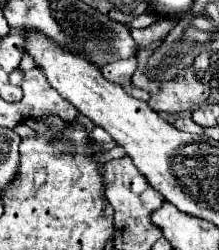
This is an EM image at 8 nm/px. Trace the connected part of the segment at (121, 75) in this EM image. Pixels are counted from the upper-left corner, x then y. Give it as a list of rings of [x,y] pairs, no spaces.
[[[132,57],[132,59],[128,59],[128,61],[114,61],[114,63],[106,63],[104,67],[100,67],[100,71],[102,71],[102,75],[108,79],[108,81],[114,81],[114,83],[118,83],[118,85],[122,85],[122,87],[130,87],[132,83],[130,83],[130,79],[132,79],[132,75],[134,75],[134,71],[136,71],[136,59]]]

